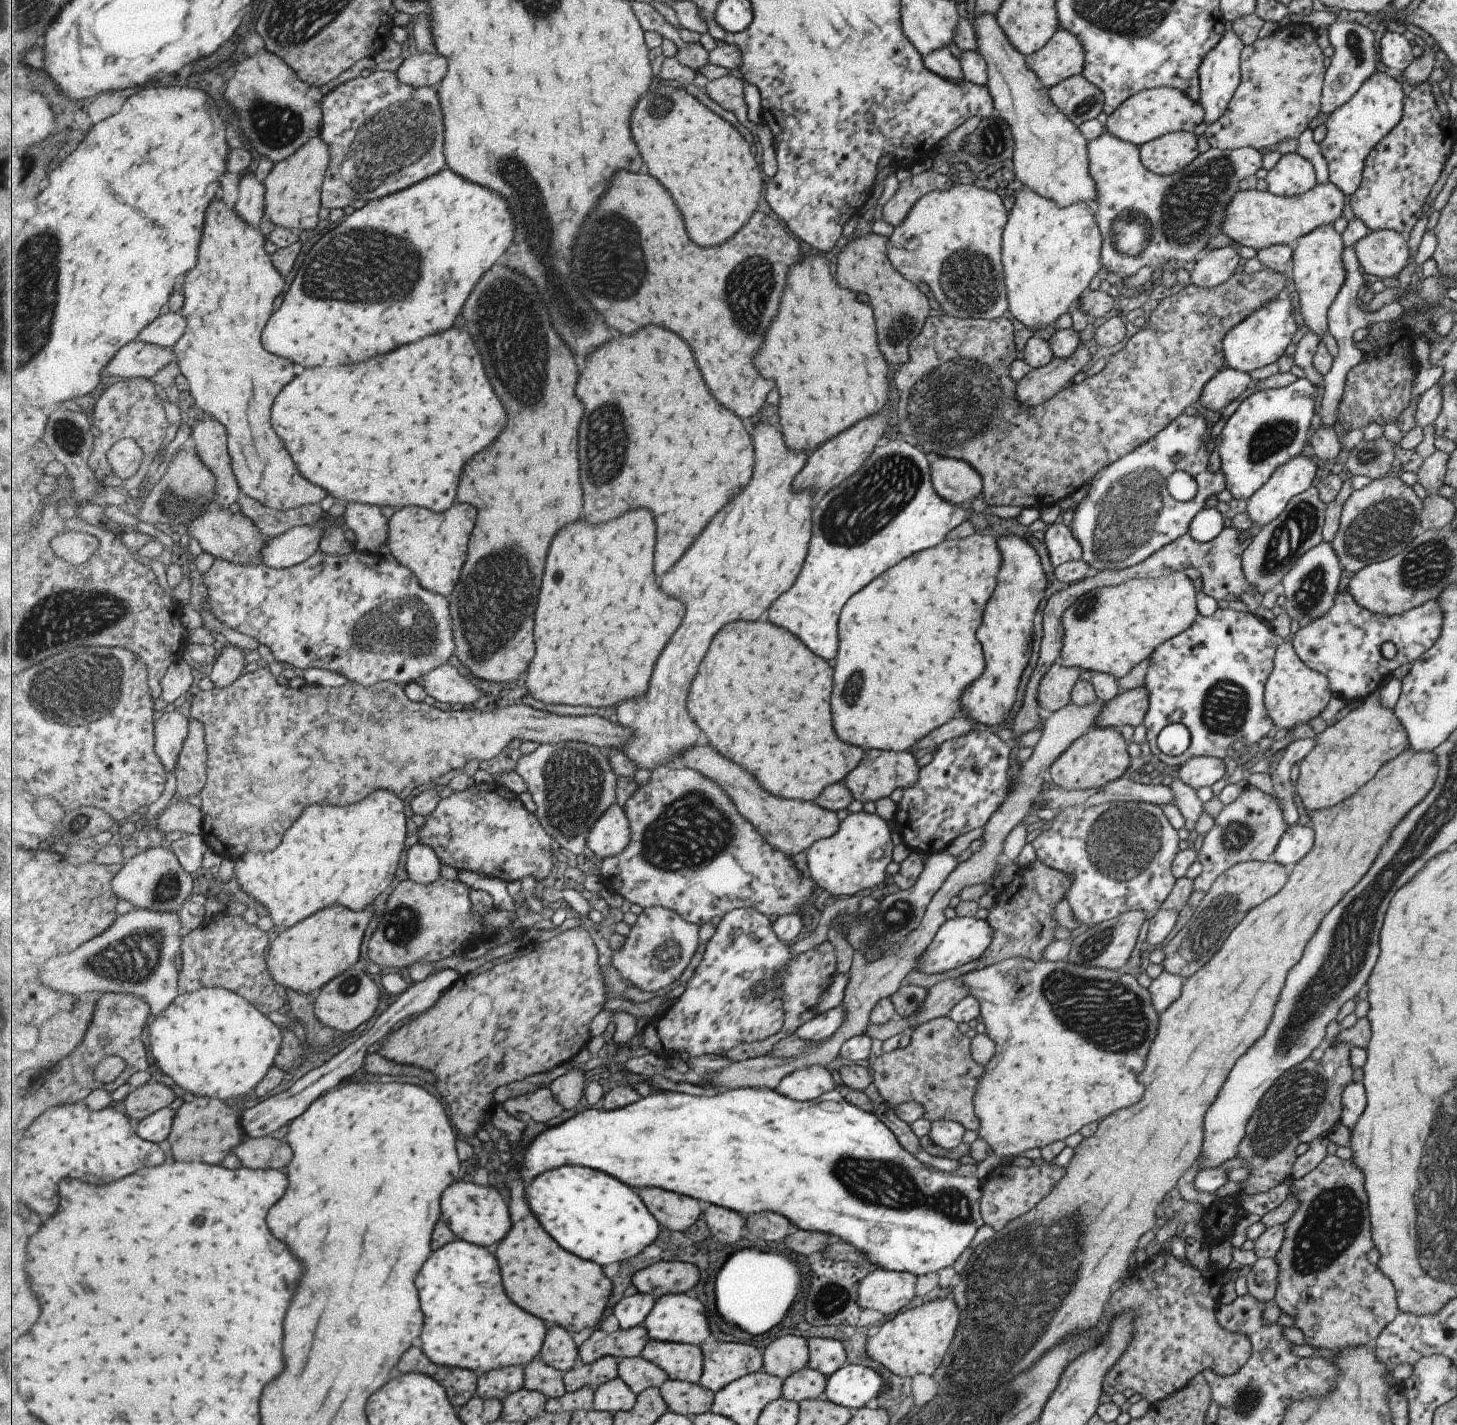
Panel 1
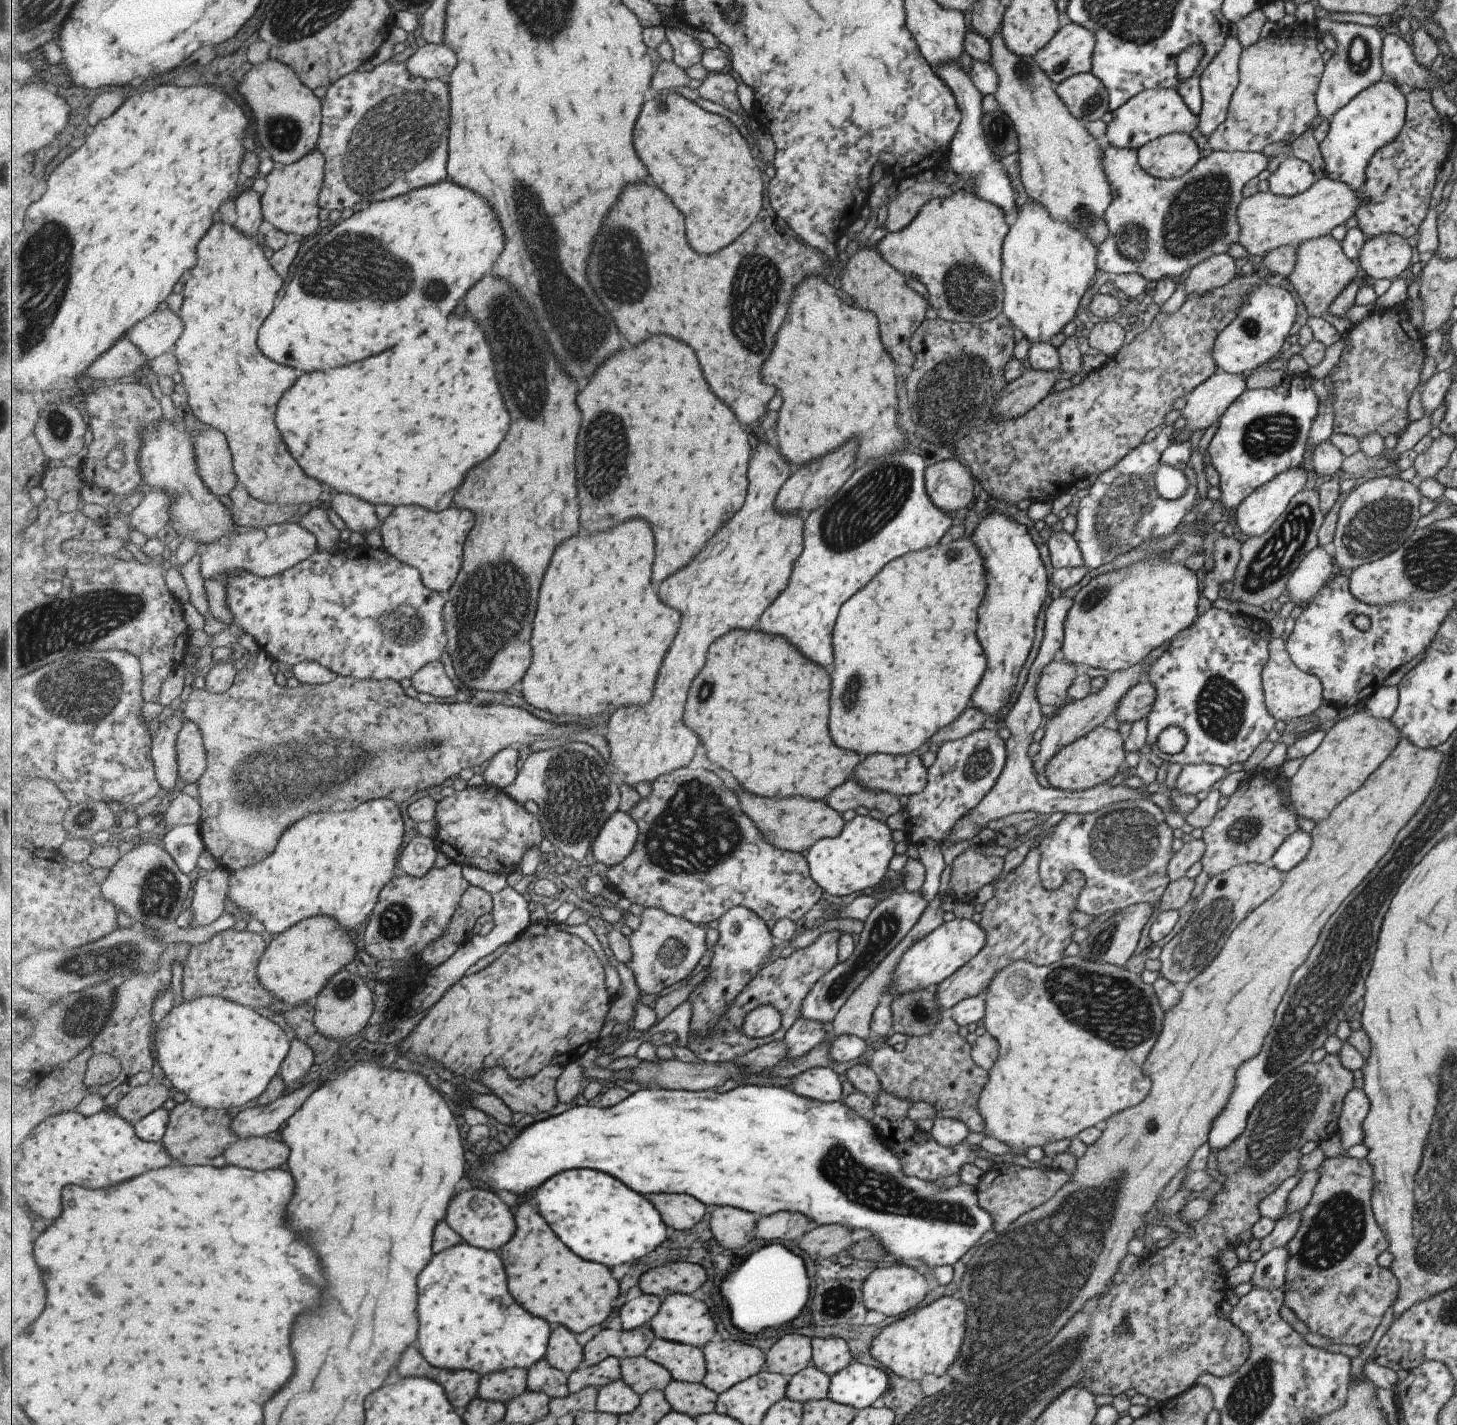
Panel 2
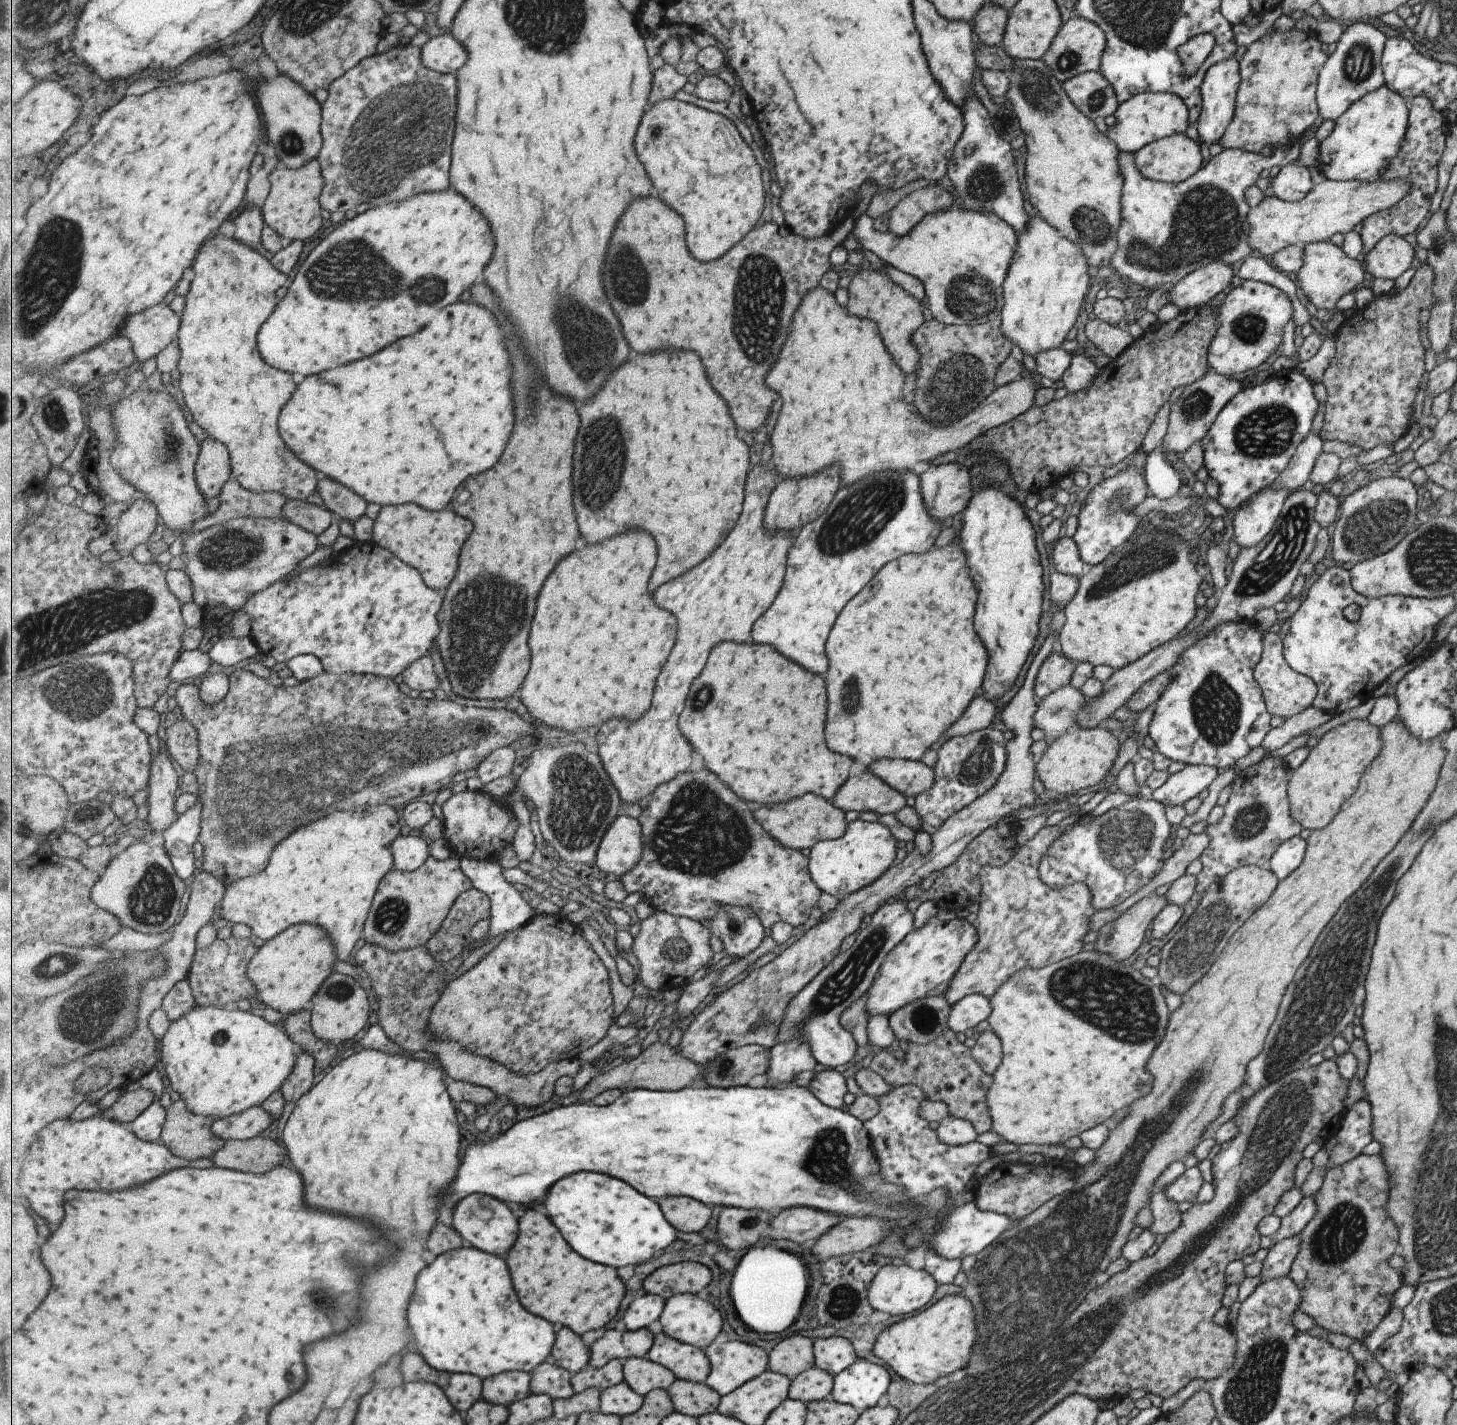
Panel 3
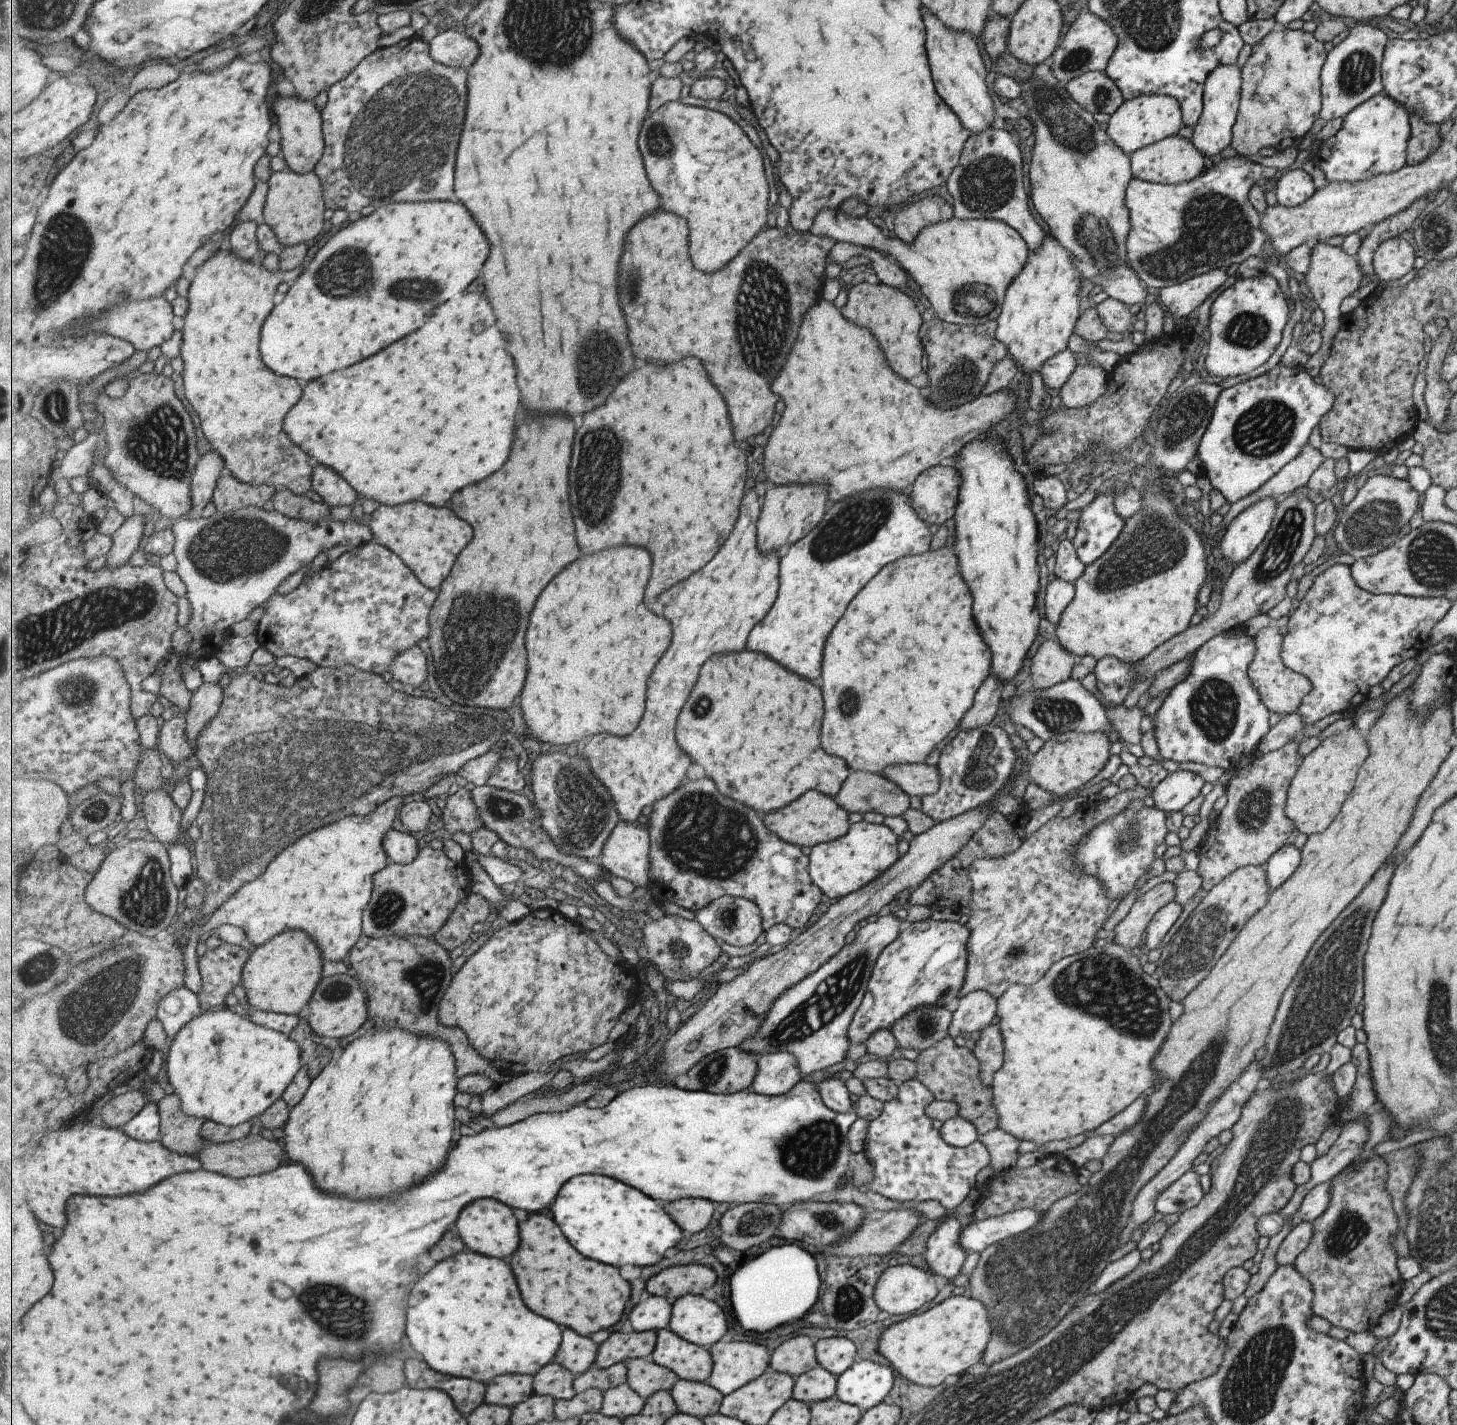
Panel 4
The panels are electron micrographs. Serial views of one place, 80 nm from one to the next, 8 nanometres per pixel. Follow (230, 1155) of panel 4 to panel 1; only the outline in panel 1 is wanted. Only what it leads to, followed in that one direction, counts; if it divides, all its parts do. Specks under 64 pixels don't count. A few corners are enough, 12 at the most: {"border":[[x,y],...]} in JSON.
{"border":[[249,1138],[233,1150],[242,1166],[283,1170],[293,1160],[285,1138]]}

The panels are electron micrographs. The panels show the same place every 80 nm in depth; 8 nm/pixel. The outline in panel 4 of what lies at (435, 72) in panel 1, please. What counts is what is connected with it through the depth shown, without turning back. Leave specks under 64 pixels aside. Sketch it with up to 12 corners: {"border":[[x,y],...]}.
{"border":[[454,25],[430,40],[442,65],[470,69],[480,45]]}

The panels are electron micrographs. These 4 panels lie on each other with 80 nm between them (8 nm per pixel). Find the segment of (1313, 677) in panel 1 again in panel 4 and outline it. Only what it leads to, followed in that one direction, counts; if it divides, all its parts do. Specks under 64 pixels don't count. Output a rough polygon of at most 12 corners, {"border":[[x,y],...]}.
{"border":[[1272,623],[1253,638],[1246,672],[1268,712],[1288,715],[1310,691],[1280,657]]}

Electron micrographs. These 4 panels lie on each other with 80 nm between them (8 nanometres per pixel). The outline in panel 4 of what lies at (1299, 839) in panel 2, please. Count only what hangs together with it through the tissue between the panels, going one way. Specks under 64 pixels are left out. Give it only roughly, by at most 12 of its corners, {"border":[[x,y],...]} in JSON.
{"border":[[1289,841],[1265,864],[1270,890],[1291,876],[1300,850]]}

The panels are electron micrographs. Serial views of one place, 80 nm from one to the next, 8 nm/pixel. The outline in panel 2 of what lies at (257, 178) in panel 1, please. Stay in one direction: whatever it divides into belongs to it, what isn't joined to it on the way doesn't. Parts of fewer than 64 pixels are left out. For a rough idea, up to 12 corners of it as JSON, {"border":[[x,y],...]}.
{"border":[[249,186],[237,200],[237,228],[250,237],[266,229],[262,194]]}

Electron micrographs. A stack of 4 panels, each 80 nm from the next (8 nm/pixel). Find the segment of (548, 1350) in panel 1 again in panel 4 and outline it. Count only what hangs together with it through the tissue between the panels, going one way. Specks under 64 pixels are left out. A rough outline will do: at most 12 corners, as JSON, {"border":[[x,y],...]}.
{"border":[[564,1330],[555,1362],[576,1376],[595,1364],[590,1337]]}

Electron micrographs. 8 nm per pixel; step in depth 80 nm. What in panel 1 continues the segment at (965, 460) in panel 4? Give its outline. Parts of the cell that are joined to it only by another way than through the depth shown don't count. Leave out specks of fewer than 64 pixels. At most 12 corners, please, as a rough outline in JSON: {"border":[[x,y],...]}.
{"border":[[995,528],[997,588],[977,628],[985,668],[962,716],[1009,720],[1047,585],[1038,554]]}

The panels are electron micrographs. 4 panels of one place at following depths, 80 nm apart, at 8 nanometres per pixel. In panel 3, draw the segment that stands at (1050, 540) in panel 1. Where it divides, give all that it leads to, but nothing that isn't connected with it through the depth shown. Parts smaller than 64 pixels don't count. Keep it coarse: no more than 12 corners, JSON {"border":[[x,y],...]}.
{"border":[[1061,534],[1053,543],[1055,572],[1080,577],[1085,564],[1075,541]]}

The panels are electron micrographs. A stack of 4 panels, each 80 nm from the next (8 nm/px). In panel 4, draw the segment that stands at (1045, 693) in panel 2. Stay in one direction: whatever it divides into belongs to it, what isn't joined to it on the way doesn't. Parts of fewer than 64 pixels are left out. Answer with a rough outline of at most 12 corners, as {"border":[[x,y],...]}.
{"border":[[1051,640],[1030,664],[1027,684],[1048,689],[1070,678],[1077,655]]}

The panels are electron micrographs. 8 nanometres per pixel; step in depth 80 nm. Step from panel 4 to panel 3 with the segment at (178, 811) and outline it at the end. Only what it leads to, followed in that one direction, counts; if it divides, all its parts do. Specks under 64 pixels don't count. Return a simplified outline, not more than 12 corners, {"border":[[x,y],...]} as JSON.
{"border":[[162,739],[152,756],[147,822],[165,832],[174,807],[178,767]]}

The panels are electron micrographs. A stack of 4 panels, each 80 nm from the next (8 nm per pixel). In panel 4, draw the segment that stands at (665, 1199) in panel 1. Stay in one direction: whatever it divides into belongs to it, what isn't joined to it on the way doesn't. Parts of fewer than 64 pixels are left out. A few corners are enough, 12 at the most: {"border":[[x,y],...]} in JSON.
{"border":[[700,1198],[667,1204],[685,1233],[705,1230],[715,1203]]}

